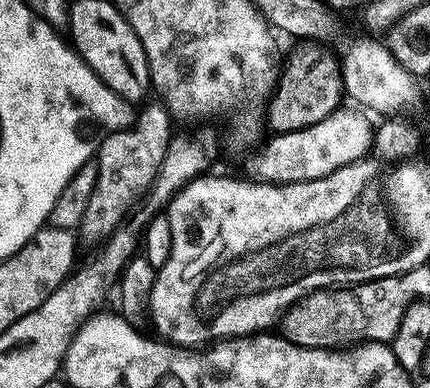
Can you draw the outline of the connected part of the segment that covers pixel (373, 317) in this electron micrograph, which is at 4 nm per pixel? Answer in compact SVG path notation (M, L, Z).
M378 277L362 284L336 286L331 290L312 293L290 308L280 319L278 331L285 339L300 347L344 349L361 343L388 343L398 333L404 311L407 310L404 299L408 299L408 295L412 295L412 291L408 291L408 283L382 283Z

